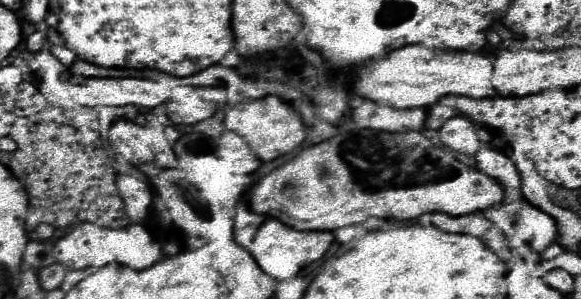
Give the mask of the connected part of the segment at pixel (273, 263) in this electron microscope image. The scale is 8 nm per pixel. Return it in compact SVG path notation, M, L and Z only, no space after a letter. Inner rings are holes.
M267 218L255 236L255 248L251 250L251 256L255 258L257 266L273 280L289 280L301 270L303 264L321 260L331 242L333 242L333 232L319 232L319 230L301 232L293 230L291 226L285 226L277 218Z

